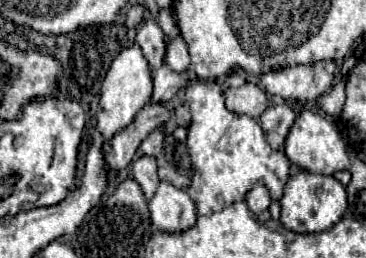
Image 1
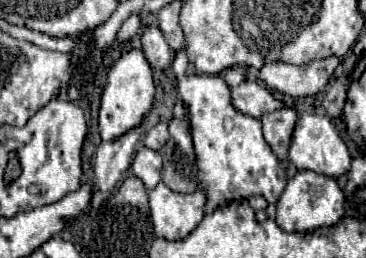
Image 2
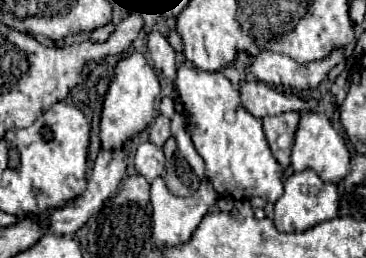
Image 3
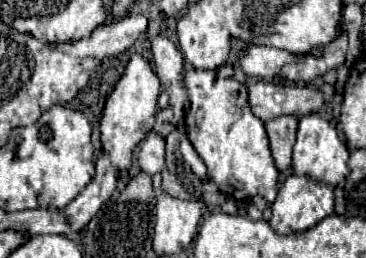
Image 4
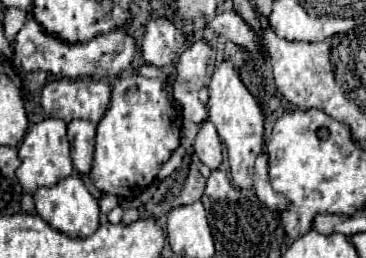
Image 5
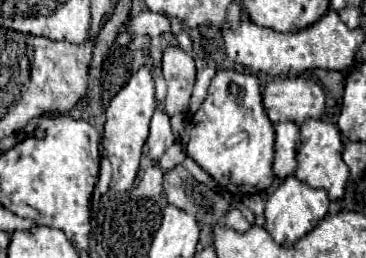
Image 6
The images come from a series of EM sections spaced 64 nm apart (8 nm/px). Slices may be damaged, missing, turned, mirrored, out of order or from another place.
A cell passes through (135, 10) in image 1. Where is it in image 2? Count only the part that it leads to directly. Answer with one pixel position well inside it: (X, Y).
(130, 28)

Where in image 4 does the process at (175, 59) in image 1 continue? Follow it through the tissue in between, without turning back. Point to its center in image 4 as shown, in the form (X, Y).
(234, 145)

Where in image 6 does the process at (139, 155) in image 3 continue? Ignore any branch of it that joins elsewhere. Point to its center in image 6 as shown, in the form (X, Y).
(161, 138)

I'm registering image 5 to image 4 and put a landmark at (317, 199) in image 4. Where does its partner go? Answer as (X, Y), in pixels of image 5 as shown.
(48, 199)

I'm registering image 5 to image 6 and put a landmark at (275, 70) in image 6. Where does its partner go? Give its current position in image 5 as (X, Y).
(90, 70)

